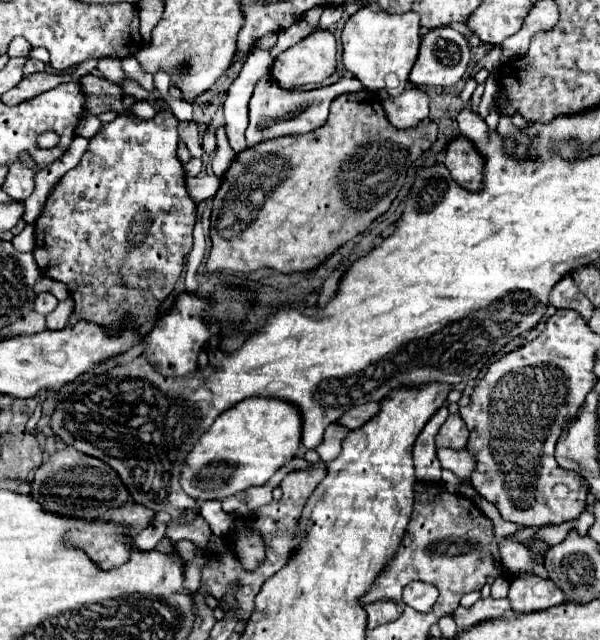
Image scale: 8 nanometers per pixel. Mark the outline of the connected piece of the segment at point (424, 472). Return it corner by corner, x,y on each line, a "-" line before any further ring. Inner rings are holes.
442,406
434,416
432,422
426,422
422,434
416,438
412,458
414,458
414,468
416,468
416,478
422,482
440,482
440,462
436,458
436,446
434,446
434,436
438,428
444,424
449,411
446,406

